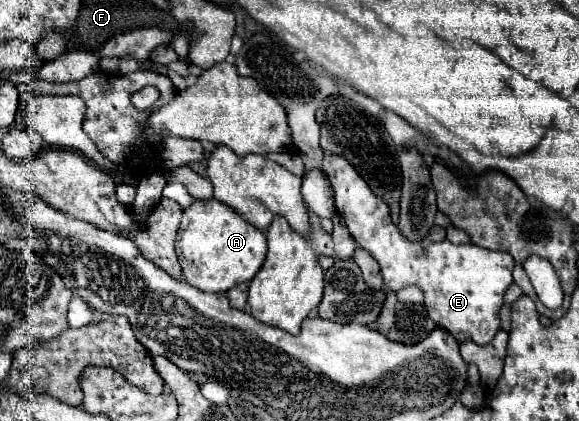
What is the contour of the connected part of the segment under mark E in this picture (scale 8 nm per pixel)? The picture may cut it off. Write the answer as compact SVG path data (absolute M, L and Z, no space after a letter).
M325 154L321 170L331 182L335 194L335 206L345 220L349 234L359 248L371 252L381 266L385 288L397 292L405 286L417 286L425 294L425 306L429 318L457 338L459 344L473 340L485 346L499 332L499 310L503 306L503 294L511 286L511 272L515 268L509 252L493 252L475 244L455 246L449 240L423 248L419 242L409 242L399 228L391 222L389 206L383 198L377 198L369 184L353 170L353 164L339 154Z

